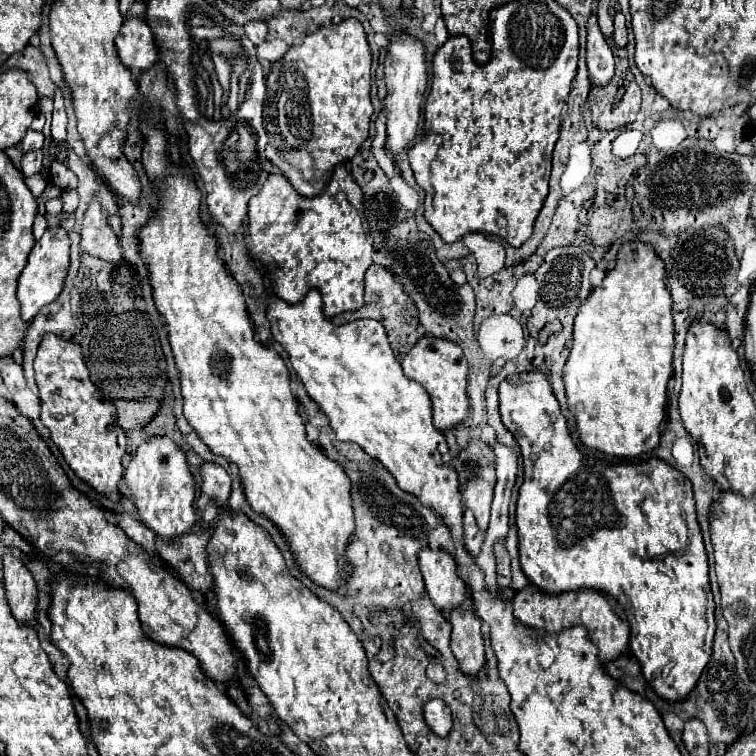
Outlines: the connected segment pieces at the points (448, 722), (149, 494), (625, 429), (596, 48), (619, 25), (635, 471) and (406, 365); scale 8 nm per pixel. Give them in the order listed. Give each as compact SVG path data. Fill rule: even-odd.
M430 699L424 705L424 721L440 737L446 737L452 731L452 727L454 727L452 711L450 711L450 707L442 699Z
M150 437L148 441L140 443L138 451L134 453L124 471L124 481L130 489L132 501L142 521L160 539L176 539L196 525L196 511L194 511L196 481L190 473L184 451L172 439Z
M626 241L622 243L618 257L616 257L616 265L612 271L606 273L604 281L592 289L590 297L584 301L584 305L578 309L576 313L576 321L574 321L574 345L568 357L568 363L564 367L564 383L566 383L566 395L568 395L568 405L570 411L574 413L576 421L578 421L578 431L580 431L580 439L586 447L590 449L598 449L606 455L614 455L614 457L638 457L640 453L652 451L658 447L660 441L660 427L662 421L666 417L666 387L668 387L668 379L672 375L672 351L674 351L674 323L672 323L672 297L670 297L670 289L666 285L666 271L664 271L664 261L654 253L652 245L642 243L642 241Z
M592 13L590 23L586 23L586 29L588 29L586 57L588 57L588 71L592 85L606 85L614 75L614 55L606 39L602 37L602 31L598 29L596 13Z
M618 11L614 17L614 35L612 37L618 47L626 47L626 23L624 23L622 11Z
M542 371L508 375L500 383L498 395L500 395L502 423L510 431L514 431L518 445L522 449L522 459L524 459L524 483L518 491L516 527L518 527L518 537L520 537L520 563L522 563L522 569L524 569L528 581L532 581L536 587L540 587L546 593L564 593L564 591L572 591L572 589L578 589L578 587L590 587L590 589L606 591L612 597L616 597L618 603L622 607L626 607L626 617L628 617L628 623L630 623L629 649L640 661L646 681L652 683L652 687L656 689L656 693L660 697L664 697L668 701L682 701L694 689L694 683L698 681L704 665L708 663L710 653L712 653L712 639L714 639L714 603L712 603L710 581L708 581L708 559L706 559L706 551L704 551L704 543L702 543L702 531L700 531L698 521L696 521L692 483L688 481L688 477L682 471L678 471L676 467L672 467L666 461L656 459L656 457L652 457L644 463L606 463L606 461L582 455L578 451L576 443L572 441L568 421L560 411L560 405L556 401L554 393L552 393L552 385L550 385L546 373L542 373ZM668 661L676 661L676 665L664 677L662 669L668 665Z
M426 335L402 359L402 369L408 379L418 381L430 395L434 425L438 425L438 429L442 431L450 429L468 417L468 395L466 395L468 365L466 365L466 357L462 349L456 343Z

